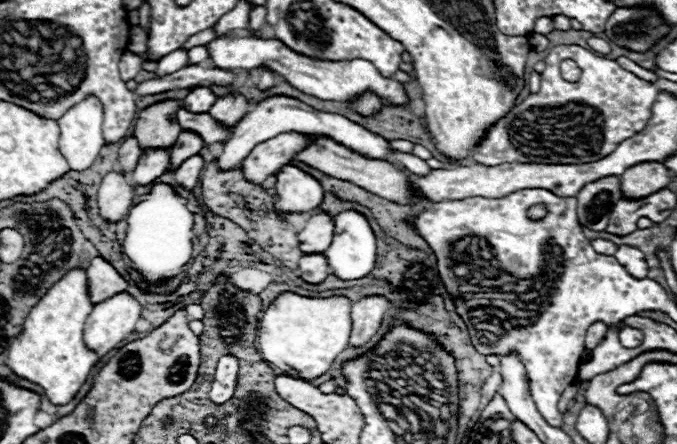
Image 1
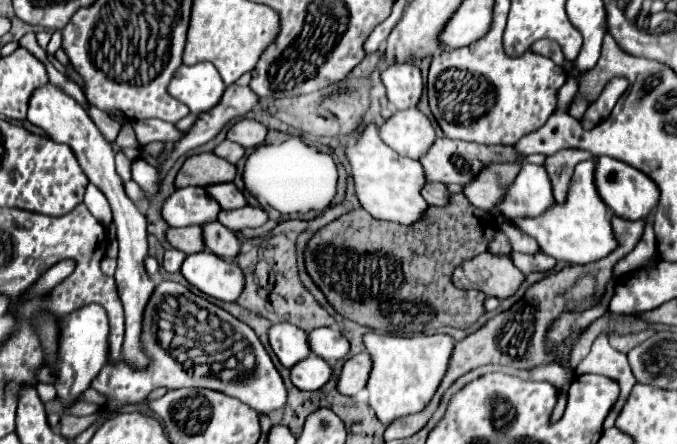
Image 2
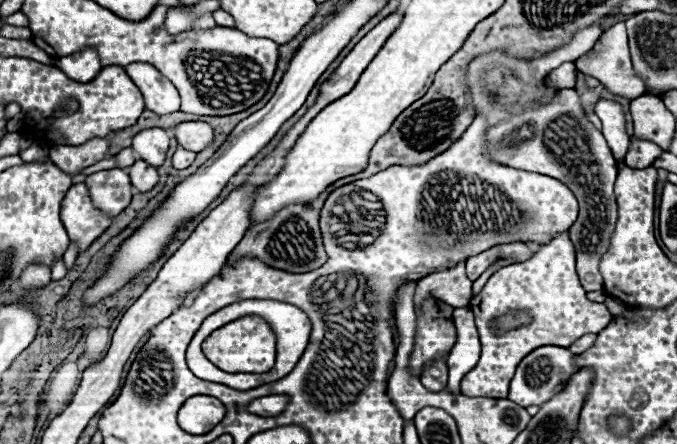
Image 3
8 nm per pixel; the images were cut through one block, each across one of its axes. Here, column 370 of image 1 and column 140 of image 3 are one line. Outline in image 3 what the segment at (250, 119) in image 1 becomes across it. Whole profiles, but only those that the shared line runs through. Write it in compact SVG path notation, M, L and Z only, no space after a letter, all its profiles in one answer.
M148 128L134 136L132 148L138 152L138 156L148 162L150 166L162 166L168 152L168 134L162 128Z

